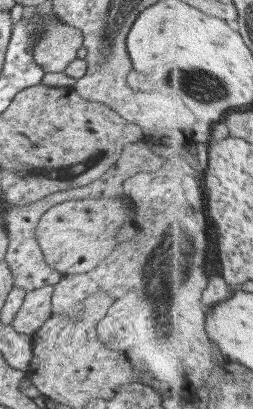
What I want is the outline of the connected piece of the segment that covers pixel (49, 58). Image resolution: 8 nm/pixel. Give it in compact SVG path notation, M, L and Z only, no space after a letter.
M52 23L37 38L33 59L44 72L62 72L83 46L83 32L66 23Z

